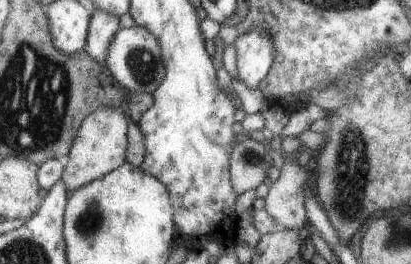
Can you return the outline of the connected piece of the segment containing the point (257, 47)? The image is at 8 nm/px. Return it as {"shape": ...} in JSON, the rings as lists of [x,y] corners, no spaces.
{"shape":[[[260,27],[250,28],[232,42],[236,50],[237,80],[248,90],[256,89],[267,76],[274,58],[271,35]]]}

